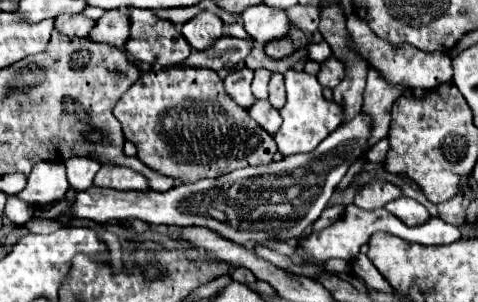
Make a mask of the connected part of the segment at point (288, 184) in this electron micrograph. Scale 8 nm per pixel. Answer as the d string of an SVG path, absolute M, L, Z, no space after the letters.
M359 114L351 122L341 124L339 130L329 134L313 152L307 154L293 154L265 166L233 170L231 174L223 174L211 180L199 180L195 184L179 184L167 194L155 194L151 190L119 192L111 188L91 186L79 192L73 202L59 200L45 208L35 208L33 216L57 220L63 214L69 214L73 218L93 220L97 224L107 224L111 220L123 218L139 218L149 224L205 226L243 246L249 246L249 242L255 244L265 240L299 240L327 208L335 186L365 150L369 132L369 118L365 114Z

